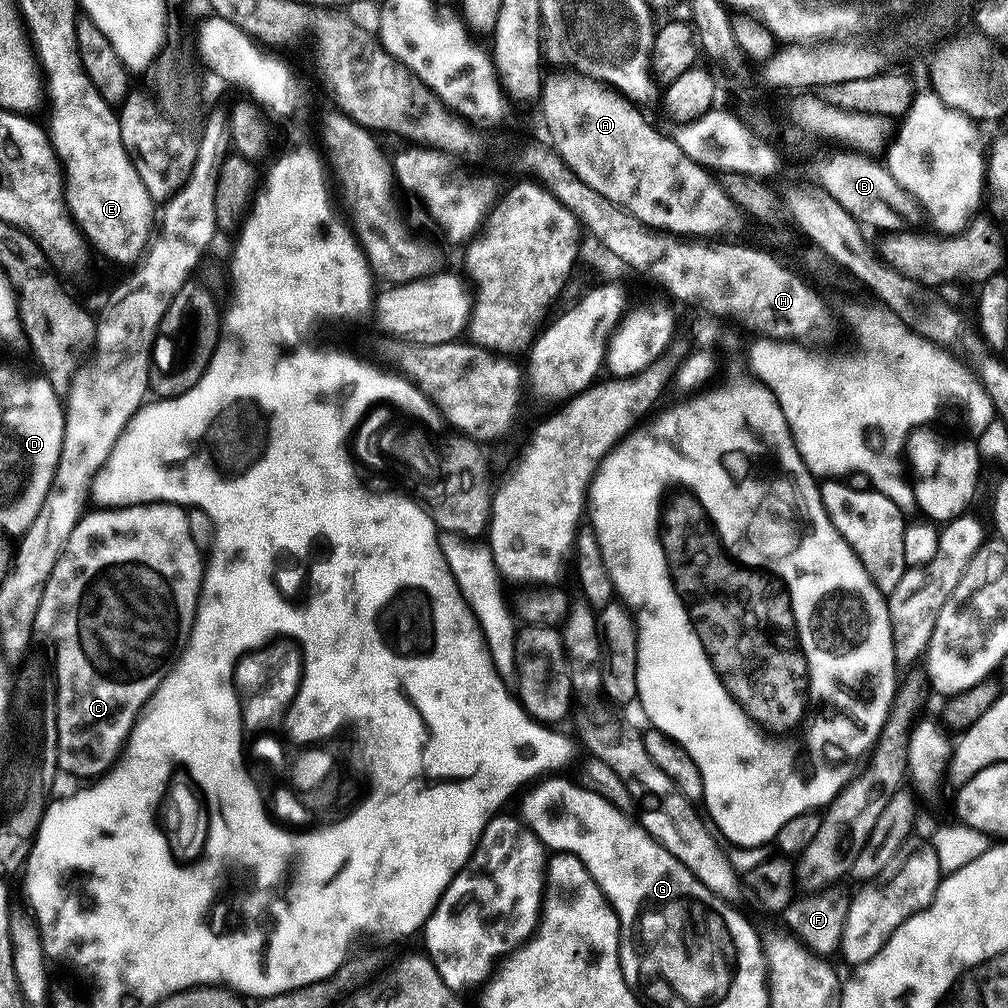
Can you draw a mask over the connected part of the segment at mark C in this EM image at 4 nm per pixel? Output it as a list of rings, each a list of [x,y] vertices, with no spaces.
[[[145,502],[143,504],[132,504],[128,508],[100,508],[99,510],[85,511],[84,515],[80,517],[79,522],[74,526],[74,530],[70,530],[70,538],[66,538],[66,546],[62,550],[62,554],[58,554],[58,562],[54,562],[54,570],[50,570],[50,578],[46,578],[46,590],[42,590],[42,602],[38,602],[36,628],[40,630],[42,630],[42,628],[48,628],[49,634],[56,639],[56,656],[54,655],[54,671],[56,674],[56,766],[61,773],[69,772],[72,776],[99,778],[116,763],[116,759],[120,756],[121,752],[124,751],[124,743],[128,741],[130,730],[140,719],[140,712],[144,709],[144,703],[152,697],[154,690],[158,690],[162,678],[166,678],[168,668],[164,666],[156,668],[156,663],[158,663],[163,656],[170,655],[169,657],[171,657],[177,650],[183,649],[184,645],[188,643],[188,635],[192,632],[194,618],[196,617],[196,607],[200,601],[200,587],[204,581],[204,566],[206,560],[202,555],[202,550],[196,545],[194,538],[190,536],[190,522],[188,521],[187,511],[178,504],[155,503],[156,504]]]

